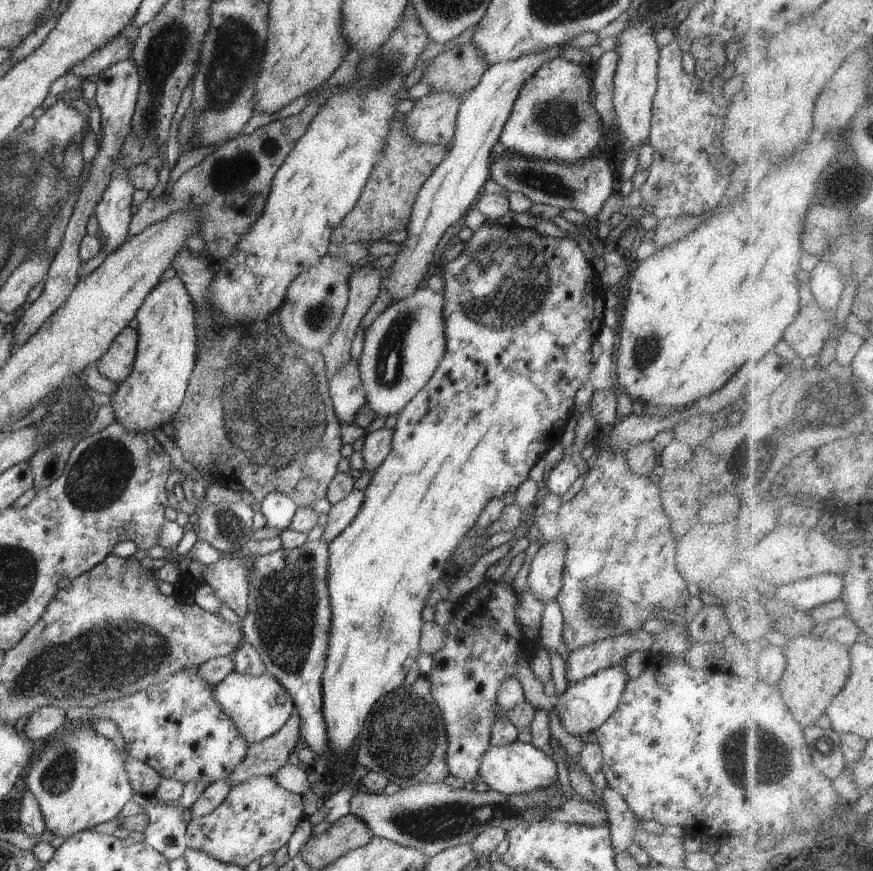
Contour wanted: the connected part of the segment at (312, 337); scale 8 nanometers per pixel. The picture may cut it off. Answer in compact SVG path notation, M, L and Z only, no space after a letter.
M327 255L320 264L300 272L300 275L296 276L288 286L284 294L284 302L276 310L284 334L310 351L320 351L327 346L330 336L340 326L340 318L348 305L350 276L357 268L357 264L349 265Z

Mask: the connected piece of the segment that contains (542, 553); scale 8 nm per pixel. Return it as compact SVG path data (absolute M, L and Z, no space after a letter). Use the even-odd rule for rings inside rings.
M541 542L538 554L532 559L526 586L543 605L557 599L562 589L567 550L568 546L564 542Z

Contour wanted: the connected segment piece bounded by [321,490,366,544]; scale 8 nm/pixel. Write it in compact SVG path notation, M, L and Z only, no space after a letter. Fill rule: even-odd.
M354 490L346 498L332 505L330 512L328 512L328 524L324 526L322 542L326 542L326 544L333 542L334 538L339 536L342 530L347 528L356 518L360 508L364 506L364 500L366 500L365 490Z

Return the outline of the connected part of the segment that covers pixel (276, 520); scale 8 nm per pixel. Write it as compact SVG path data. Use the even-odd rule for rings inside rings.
M280 492L269 493L260 502L262 514L266 517L266 526L280 529L281 532L289 529L290 522L294 520L298 506L294 500Z

